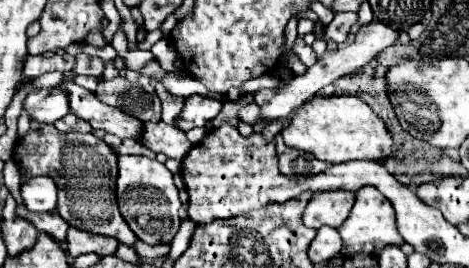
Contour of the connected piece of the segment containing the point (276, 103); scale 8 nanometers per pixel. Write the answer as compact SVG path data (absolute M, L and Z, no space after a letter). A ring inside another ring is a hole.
M373 19L369 25L363 25L355 37L355 41L347 47L339 47L337 51L325 51L325 55L321 59L317 59L317 63L313 67L307 69L305 75L299 75L299 79L293 79L283 88L276 89L259 89L257 93L253 93L253 99L257 101L257 105L261 107L261 117L263 121L271 121L271 119L287 119L297 109L299 105L303 105L305 101L309 101L313 95L317 95L317 91L321 91L325 85L333 83L335 79L357 71L359 67L367 65L377 53L381 53L383 49L391 47L397 43L397 37L401 35L401 31L389 27L387 23L381 23L379 19Z

